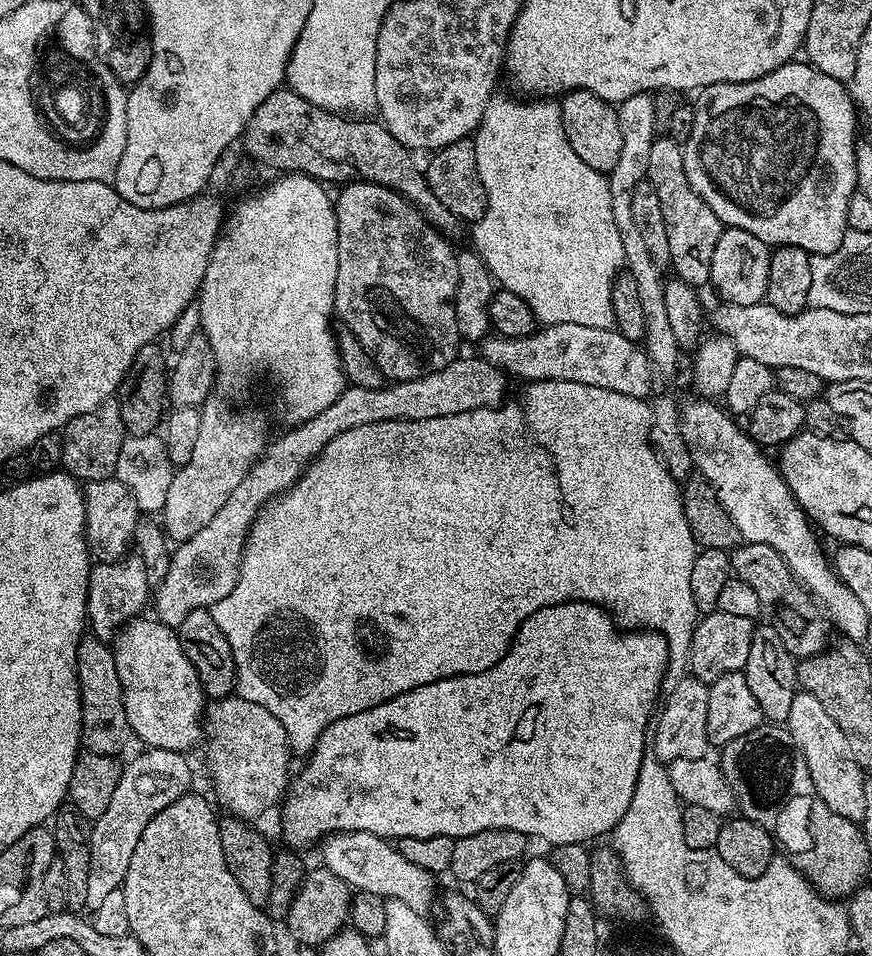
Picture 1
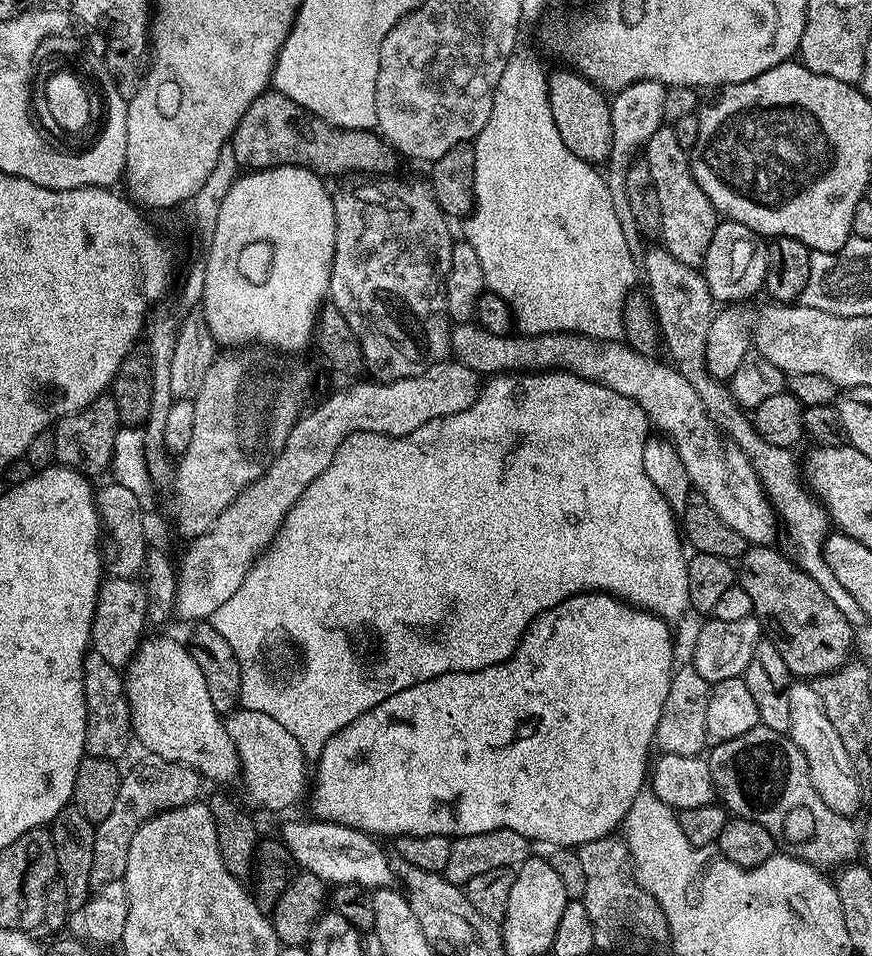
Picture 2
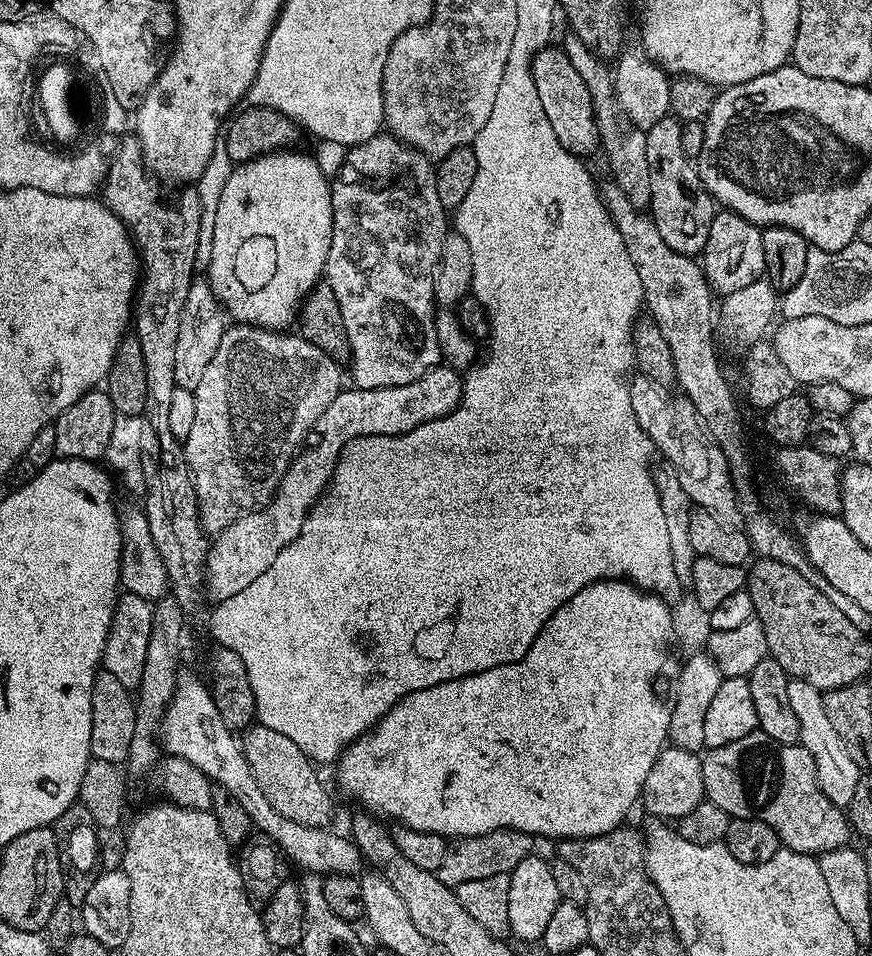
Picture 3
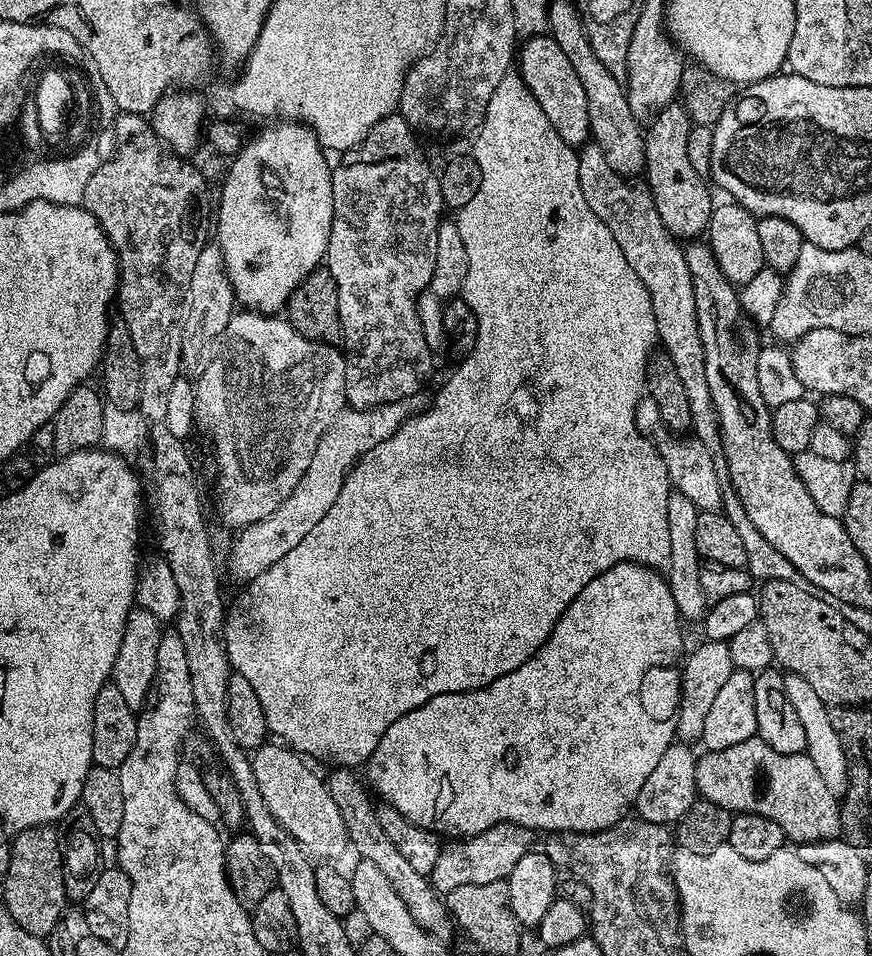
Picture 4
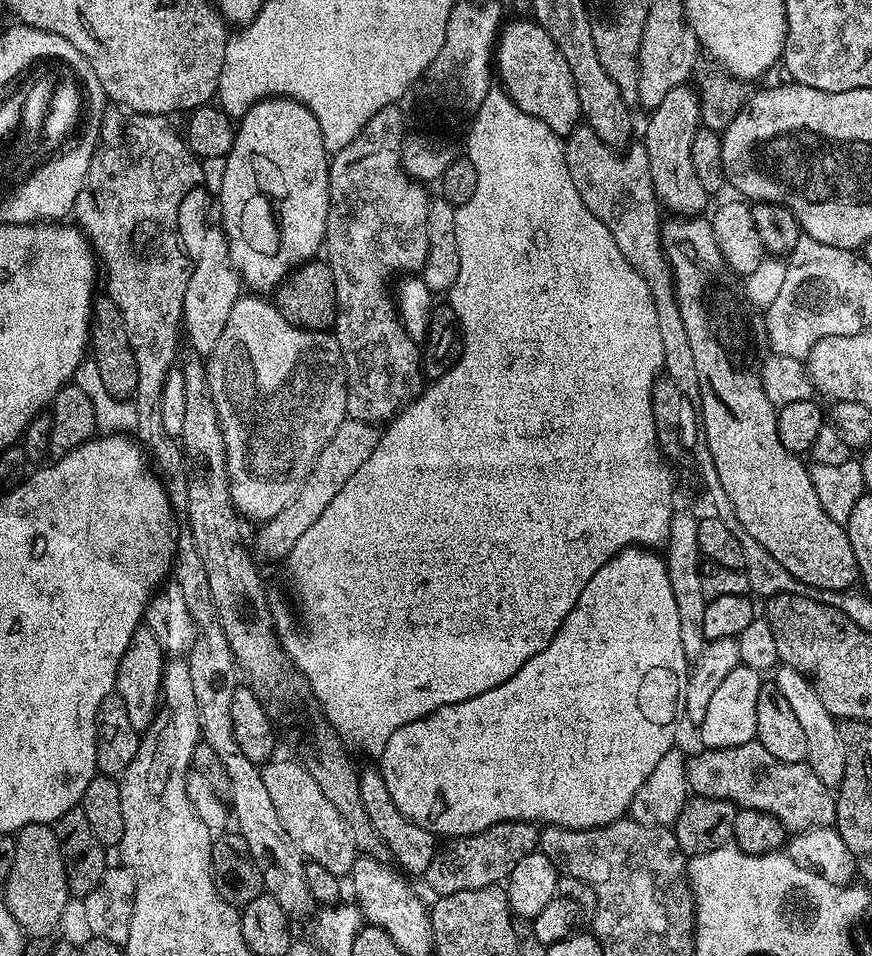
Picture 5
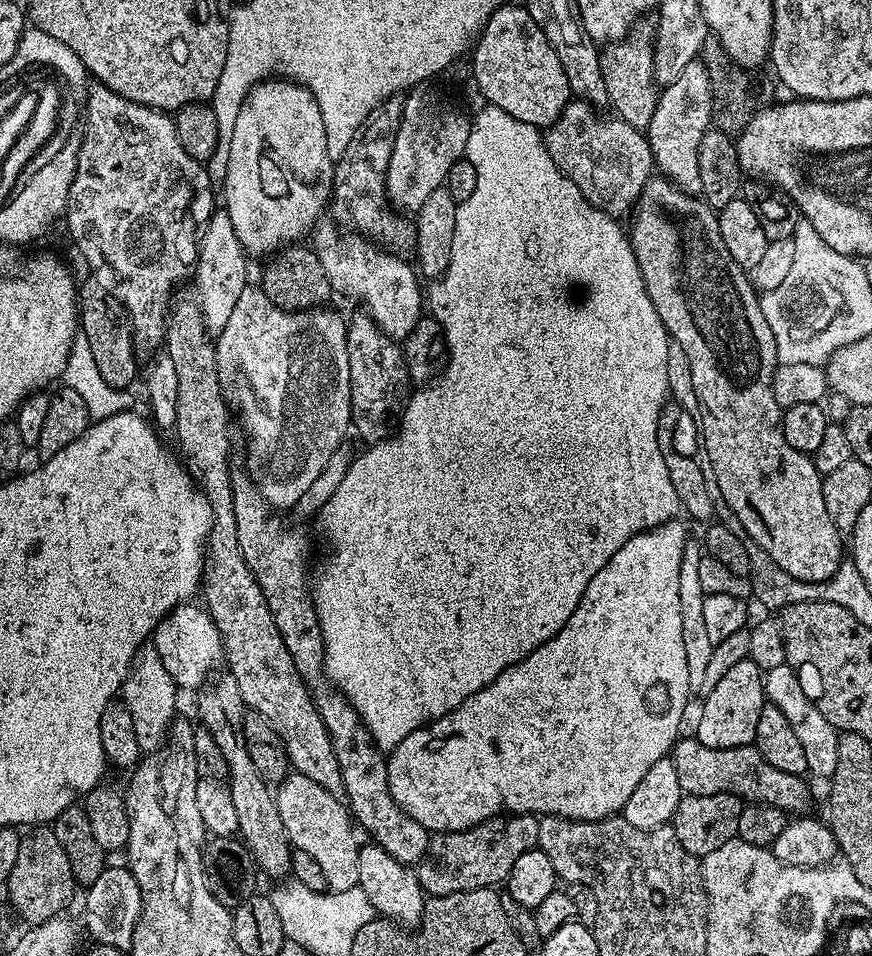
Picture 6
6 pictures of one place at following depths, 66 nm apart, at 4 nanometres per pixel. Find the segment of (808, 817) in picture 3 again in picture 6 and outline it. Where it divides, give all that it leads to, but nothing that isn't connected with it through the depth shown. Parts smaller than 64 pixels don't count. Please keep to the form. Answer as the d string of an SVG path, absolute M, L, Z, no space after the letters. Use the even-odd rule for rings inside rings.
M695 738L684 739L677 739L670 753L681 793L689 796L734 794L745 802L778 806L789 814L804 814L809 811L807 779L786 774L786 770L770 766L770 762L762 758L759 748L752 744L733 748L707 748Z

